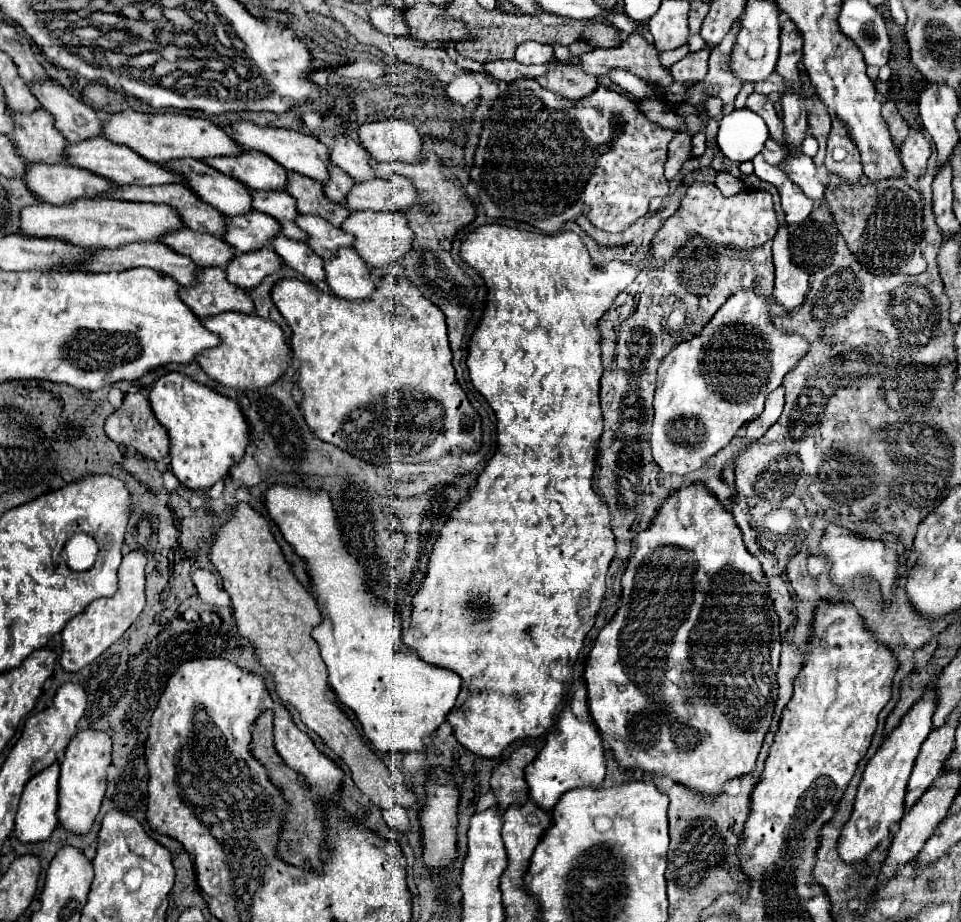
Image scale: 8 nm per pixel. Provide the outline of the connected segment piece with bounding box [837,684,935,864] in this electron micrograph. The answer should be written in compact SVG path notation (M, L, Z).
M929 684L925 698L919 700L901 720L901 724L883 740L877 754L869 760L861 784L857 788L853 814L849 816L849 822L841 828L839 838L839 858L845 864L859 864L869 858L869 854L889 838L893 824L897 824L905 810L903 810L903 796L907 788L907 780L913 768L913 762L919 754L919 748L927 734L931 732L931 716L935 712L935 696L933 696L933 684Z

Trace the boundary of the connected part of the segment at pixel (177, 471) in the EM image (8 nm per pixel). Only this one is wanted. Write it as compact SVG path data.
M171 372L149 388L149 402L171 440L171 472L185 488L207 490L225 480L229 470L243 460L249 446L249 428L233 400L197 384L181 372Z

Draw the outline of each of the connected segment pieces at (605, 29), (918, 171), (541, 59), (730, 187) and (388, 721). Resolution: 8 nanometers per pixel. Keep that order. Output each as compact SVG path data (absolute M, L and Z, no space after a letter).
M591 22L583 30L583 38L597 44L599 48L613 48L621 44L621 38L617 36L617 30L603 24L603 22Z
M911 130L905 142L899 146L899 152L901 152L901 162L909 174L913 176L925 174L925 166L931 156L931 144L921 132Z
M525 42L515 52L515 60L521 64L547 64L553 58L555 58L553 46L537 44L537 42Z
M719 172L719 174L715 176L715 186L717 186L725 196L733 196L733 194L737 194L737 192L743 190L743 180L735 178L735 176L729 174L729 172Z
M271 486L267 490L267 510L283 538L307 560L315 598L323 614L323 622L313 630L313 638L329 670L329 686L355 712L363 734L375 750L423 752L423 740L443 724L457 702L461 690L459 674L429 666L403 644L401 618L383 600L369 594L363 566L343 546L327 492Z

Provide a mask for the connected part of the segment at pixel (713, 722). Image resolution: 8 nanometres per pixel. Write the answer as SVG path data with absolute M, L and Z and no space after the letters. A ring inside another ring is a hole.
M687 486L687 488L681 488L677 492L673 492L661 506L657 518L651 522L651 526L643 532L639 532L635 538L633 538L633 552L631 552L631 558L629 558L629 566L623 574L623 592L621 592L621 606L617 610L617 614L613 616L613 620L599 632L597 636L597 642L589 654L589 662L585 666L585 684L587 684L587 700L589 700L589 712L593 716L593 722L603 738L603 742L613 750L615 754L615 760L621 768L627 768L627 770L641 770L643 774L661 774L661 776L669 776L673 778L677 784L683 784L685 788L689 790L695 790L697 794L701 794L703 798L717 798L721 792L723 792L723 786L733 780L733 778L739 778L743 774L749 774L755 770L755 760L759 756L759 750L763 746L763 738L771 726L771 720L773 720L773 712L775 712L775 702L777 702L777 692L779 692L779 682L777 682L777 668L779 668L779 652L781 652L781 640L779 640L779 616L775 612L775 604L773 604L773 598L769 596L769 588L767 588L767 582L765 582L765 576L763 576L763 570L761 570L761 564L757 562L757 558L753 558L753 554L749 554L749 550L745 550L745 544L741 540L741 530L737 528L737 524L733 522L733 516L719 504L719 500L703 486Z

